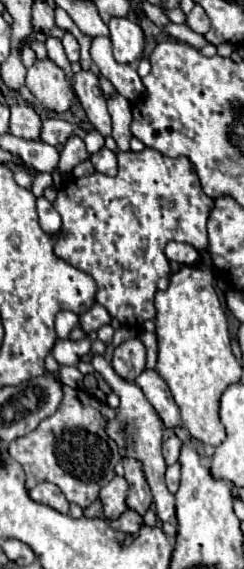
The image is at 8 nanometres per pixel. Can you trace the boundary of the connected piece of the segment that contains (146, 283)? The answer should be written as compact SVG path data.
M145 147L141 153L117 151L117 161L119 173L115 177L93 173L89 177L71 179L63 189L57 191L53 207L63 219L63 235L57 237L53 252L69 265L91 273L97 283L95 301L103 305L111 317L115 317L125 327L139 329L143 321L155 317L155 293L169 287L171 267L169 259L165 259L165 243L183 241L197 251L209 247L207 221L209 211L213 209L213 199L203 193L199 177L193 171L193 163L185 157L171 159Z

